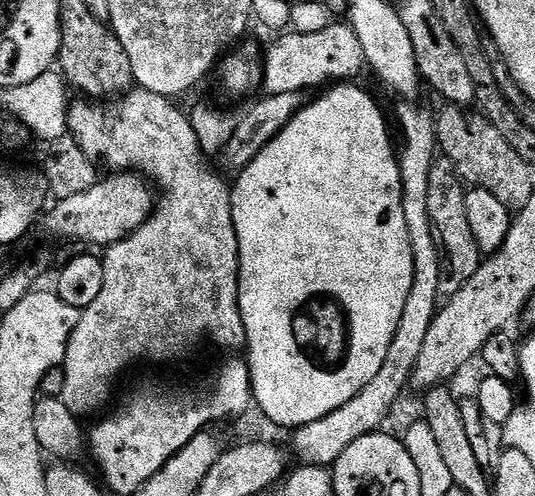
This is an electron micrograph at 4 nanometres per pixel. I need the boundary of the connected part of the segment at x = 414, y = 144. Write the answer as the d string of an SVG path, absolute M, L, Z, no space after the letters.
M402 102L402 107L397 111L397 123L401 126L401 135L405 138L405 144L399 147L399 162L401 164L401 188L403 189L403 213L407 217L407 233L411 241L413 250L413 284L411 293L407 297L407 305L403 305L403 317L399 317L399 327L395 329L391 349L387 349L387 361L383 361L383 369L375 373L375 378L371 385L364 387L359 394L351 397L347 405L339 405L335 413L327 413L319 421L313 421L311 425L303 425L292 432L293 447L301 455L306 455L308 462L315 467L329 467L347 449L347 445L352 445L354 441L359 441L359 437L371 435L382 430L385 418L393 411L393 406L401 399L401 394L405 391L405 386L410 386L415 361L419 361L419 352L423 349L423 340L427 338L427 329L431 329L431 321L437 316L439 310L439 300L442 298L439 293L439 253L433 240L433 226L427 213L427 184L431 178L431 165L439 157L437 145L437 120L434 112L428 111L425 107L416 107L416 102Z

